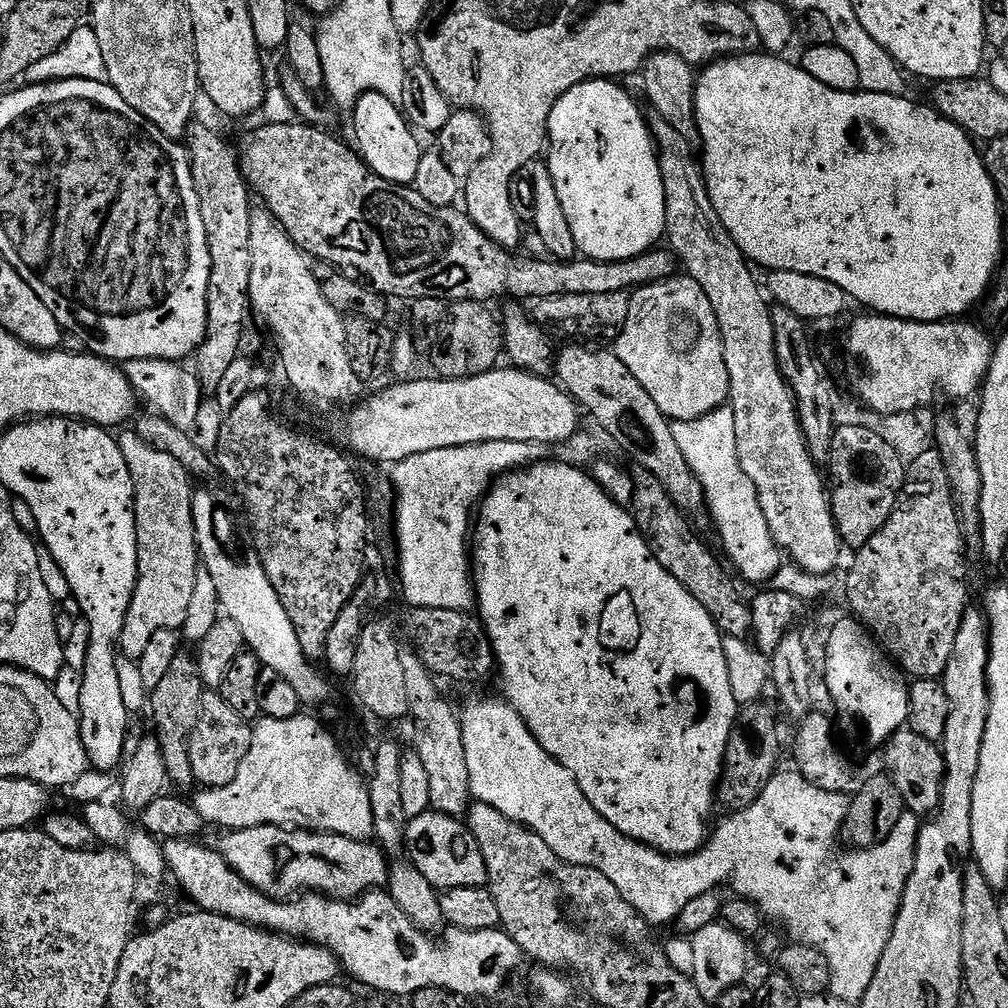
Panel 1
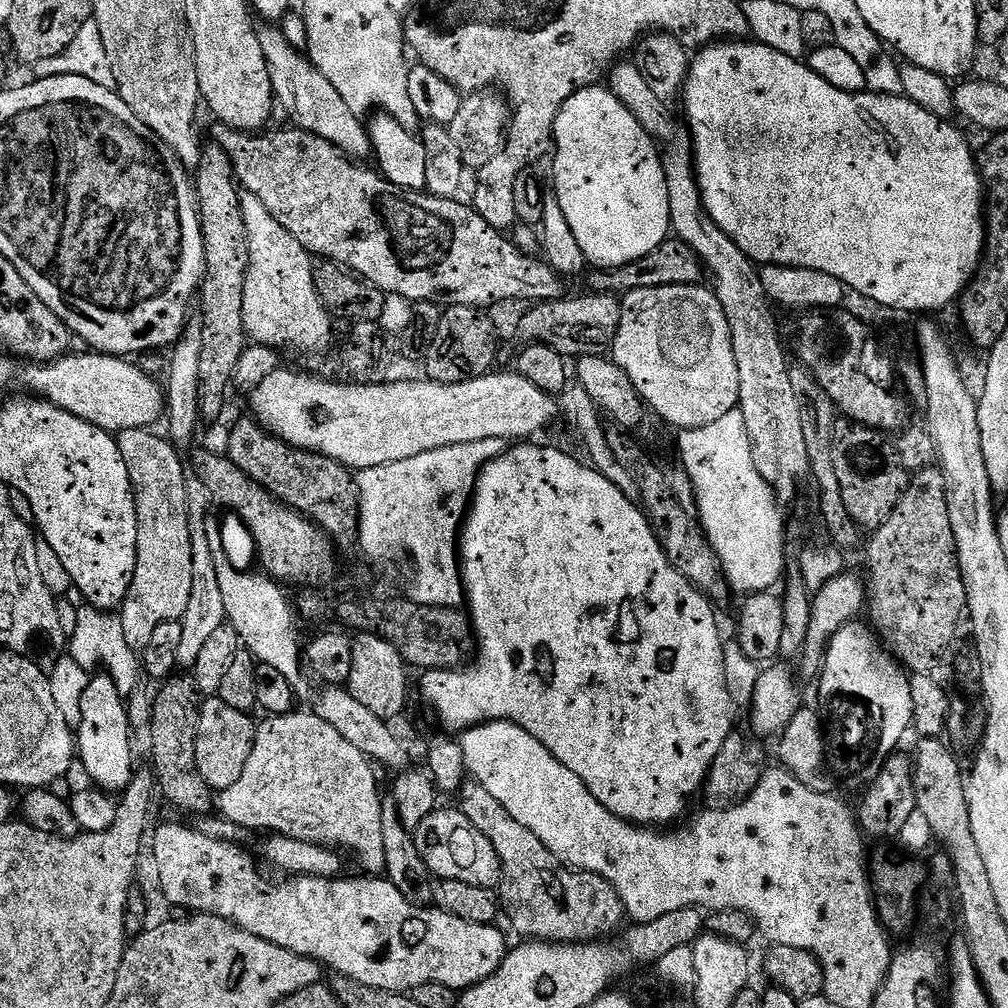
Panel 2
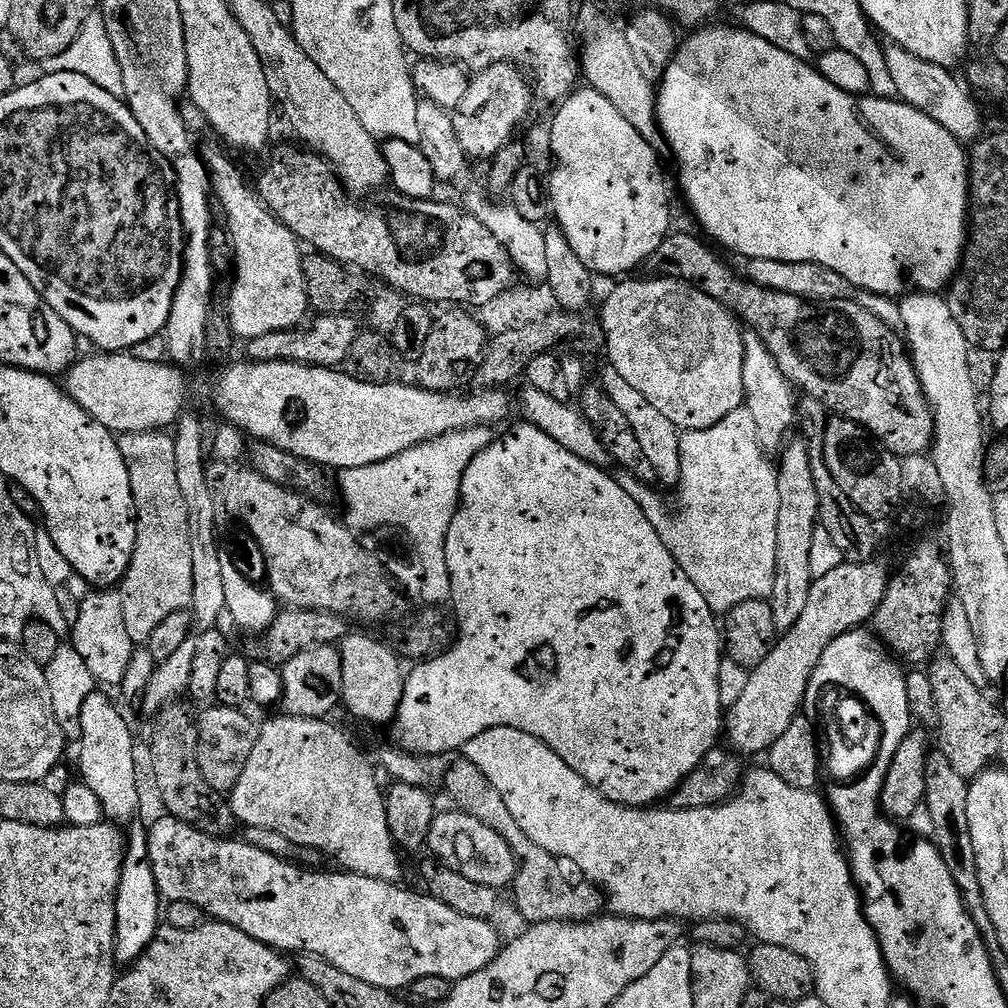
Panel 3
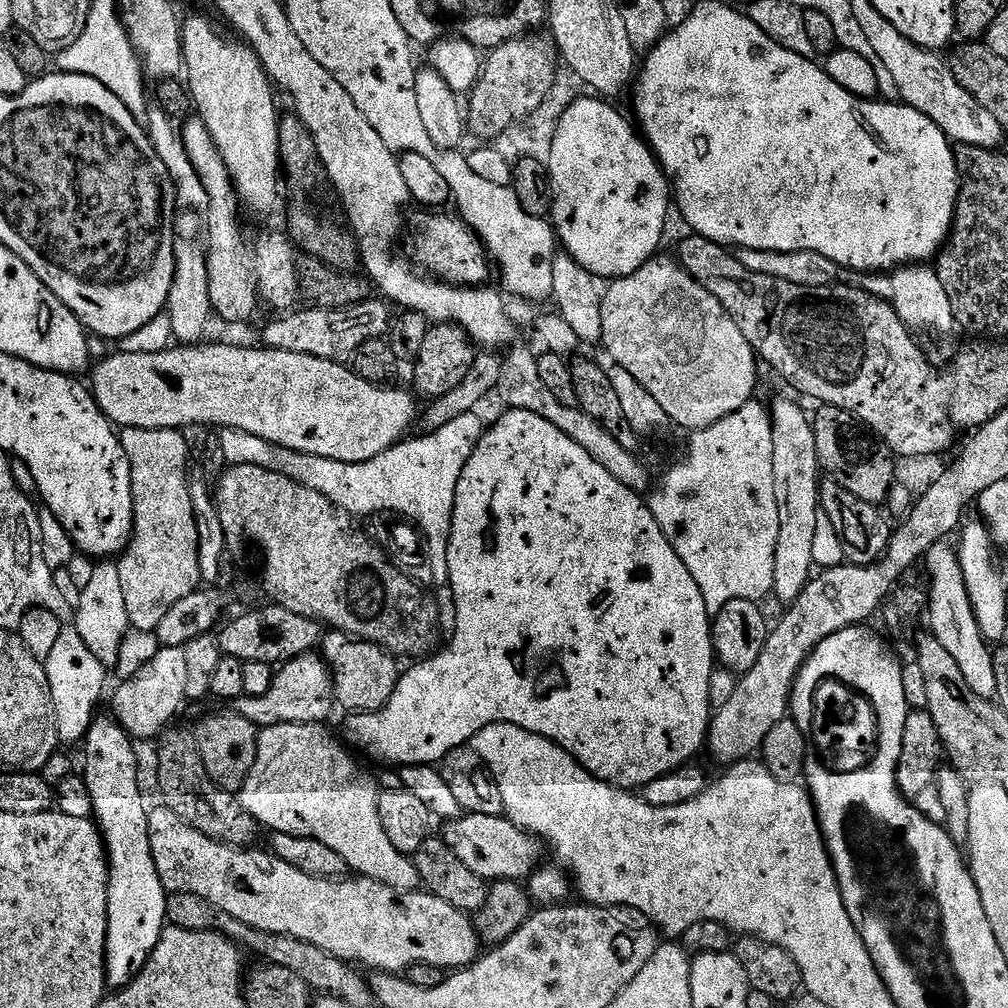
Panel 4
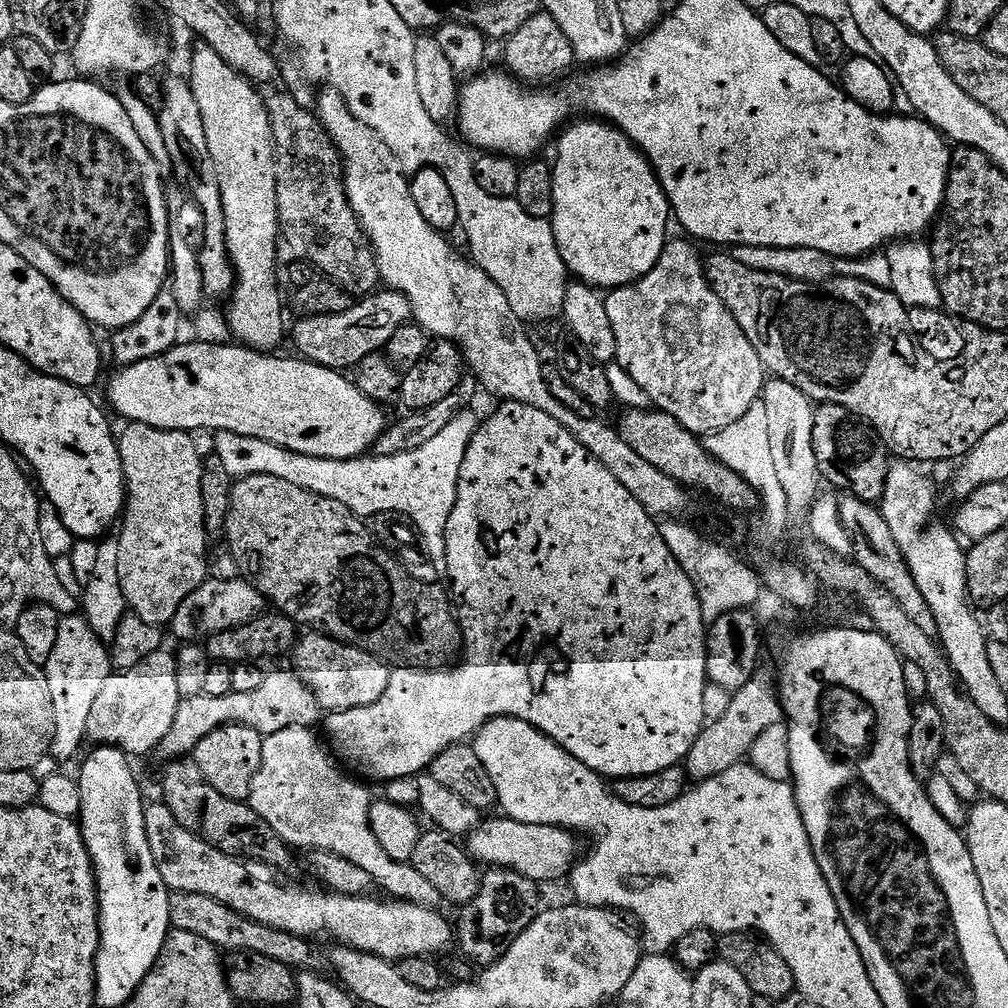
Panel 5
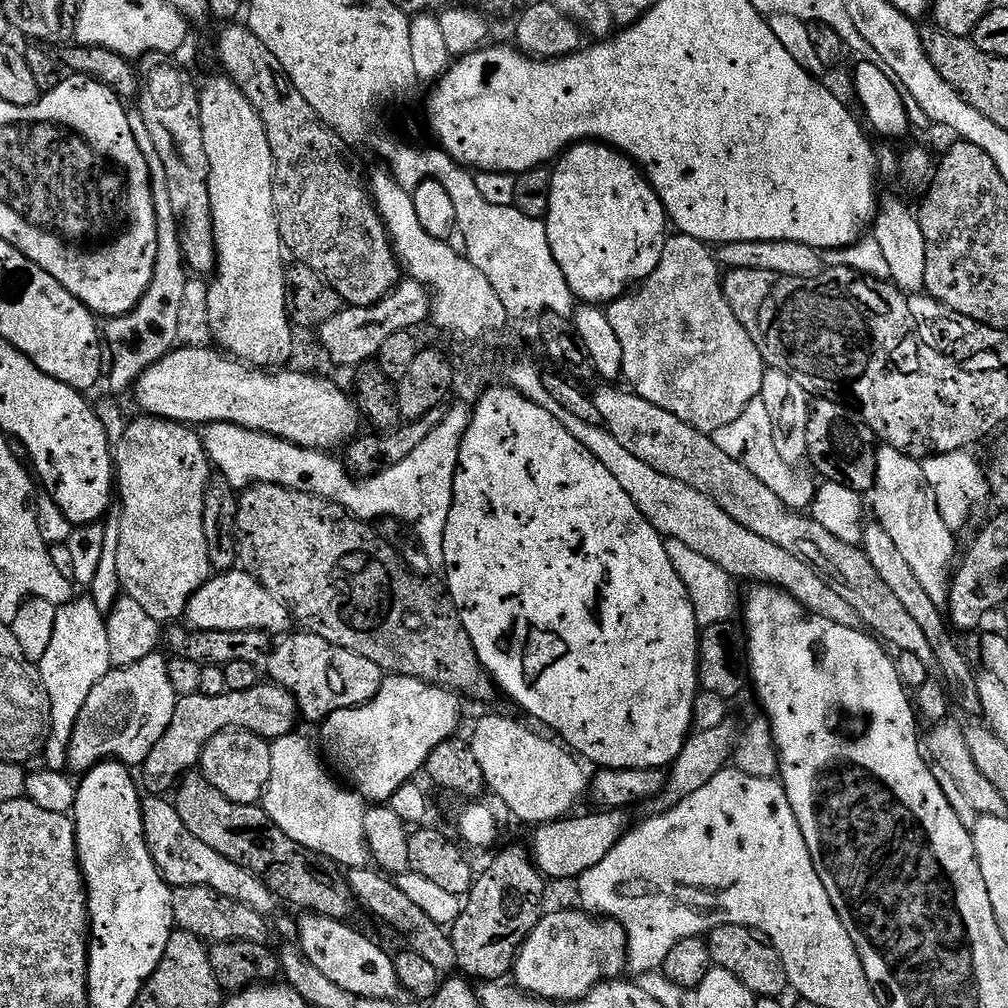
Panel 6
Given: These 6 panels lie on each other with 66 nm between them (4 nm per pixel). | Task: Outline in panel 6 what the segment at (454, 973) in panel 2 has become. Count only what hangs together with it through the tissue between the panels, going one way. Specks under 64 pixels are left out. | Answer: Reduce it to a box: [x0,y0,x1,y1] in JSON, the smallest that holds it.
[142,794,278,914]

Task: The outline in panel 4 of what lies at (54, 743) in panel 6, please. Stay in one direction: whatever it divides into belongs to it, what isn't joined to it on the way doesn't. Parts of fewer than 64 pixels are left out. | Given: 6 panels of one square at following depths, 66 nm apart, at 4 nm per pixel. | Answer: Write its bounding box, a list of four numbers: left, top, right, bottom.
[43,626,105,745]

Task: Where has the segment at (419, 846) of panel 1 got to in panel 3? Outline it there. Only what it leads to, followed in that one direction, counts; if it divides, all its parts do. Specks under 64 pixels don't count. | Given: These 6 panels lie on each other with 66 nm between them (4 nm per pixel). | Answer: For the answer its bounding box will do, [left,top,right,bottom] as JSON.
[427,810,518,890]

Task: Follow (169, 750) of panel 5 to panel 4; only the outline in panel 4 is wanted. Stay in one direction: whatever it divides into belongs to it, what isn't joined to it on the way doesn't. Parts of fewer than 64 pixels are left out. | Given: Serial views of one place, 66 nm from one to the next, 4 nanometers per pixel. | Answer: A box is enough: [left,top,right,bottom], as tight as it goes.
[234,654,336,730]

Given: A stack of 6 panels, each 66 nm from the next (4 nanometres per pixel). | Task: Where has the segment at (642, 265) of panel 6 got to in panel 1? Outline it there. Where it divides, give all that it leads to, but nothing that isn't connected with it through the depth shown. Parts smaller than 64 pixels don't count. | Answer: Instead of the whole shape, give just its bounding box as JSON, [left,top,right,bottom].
[546,78,666,262]

